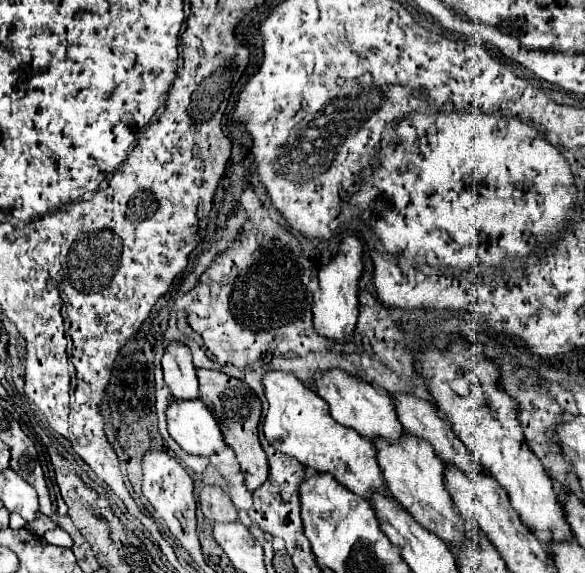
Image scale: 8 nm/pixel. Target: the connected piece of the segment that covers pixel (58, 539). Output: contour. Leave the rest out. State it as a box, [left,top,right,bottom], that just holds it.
[43,527,73,547]

